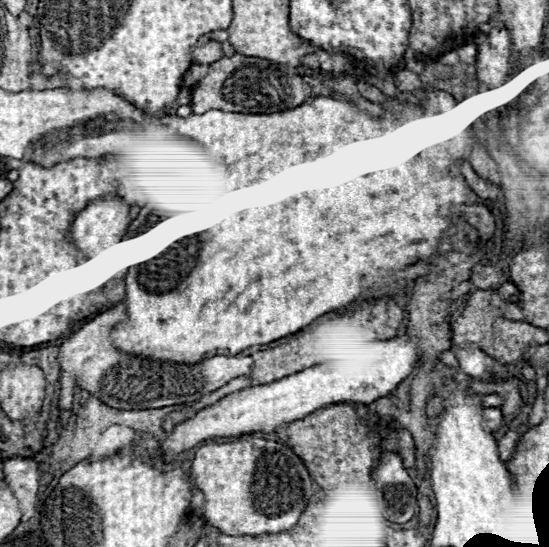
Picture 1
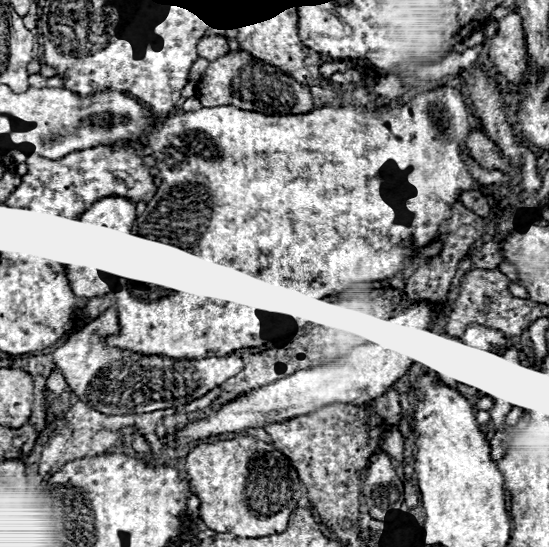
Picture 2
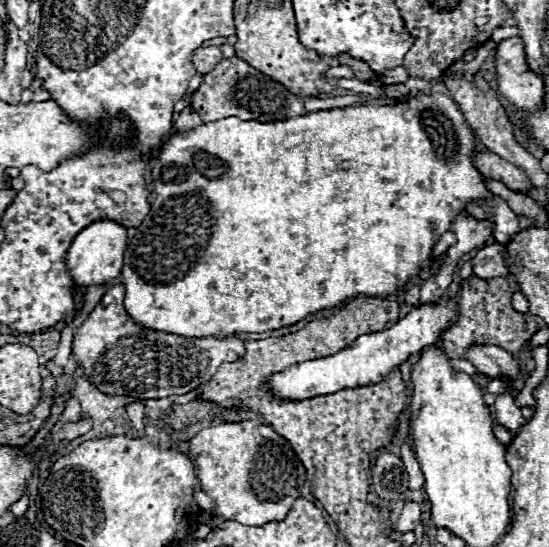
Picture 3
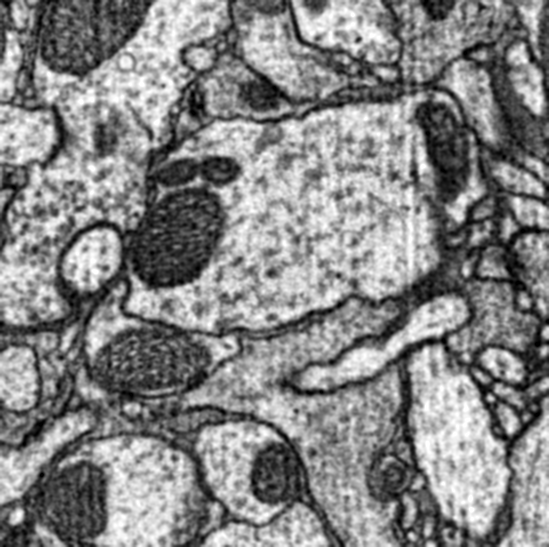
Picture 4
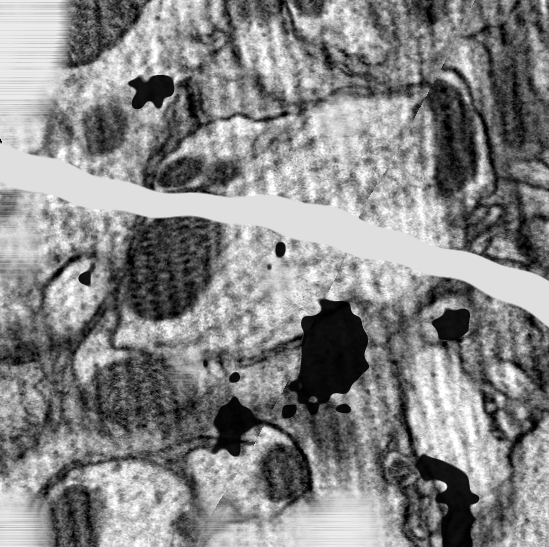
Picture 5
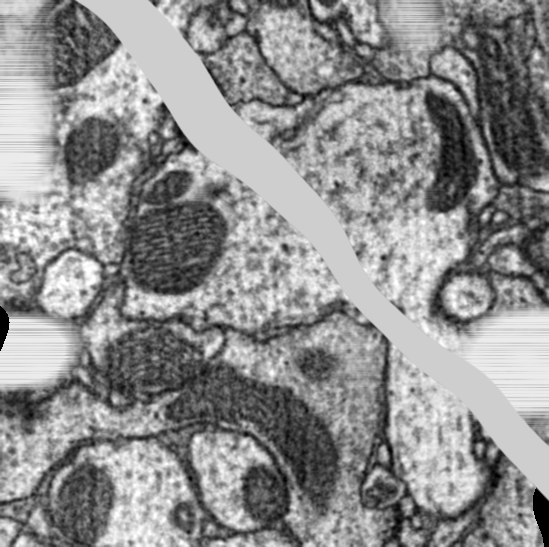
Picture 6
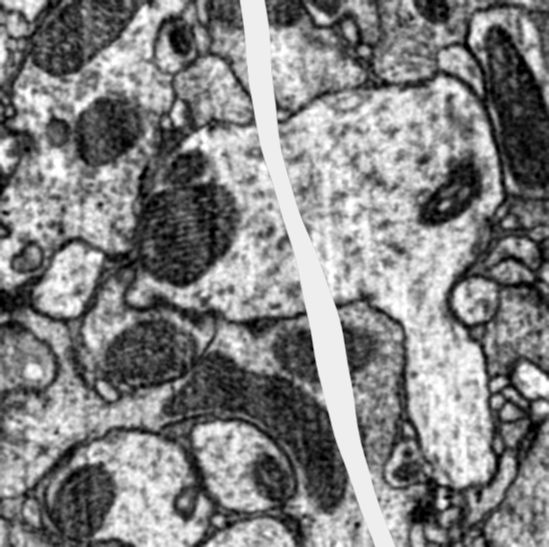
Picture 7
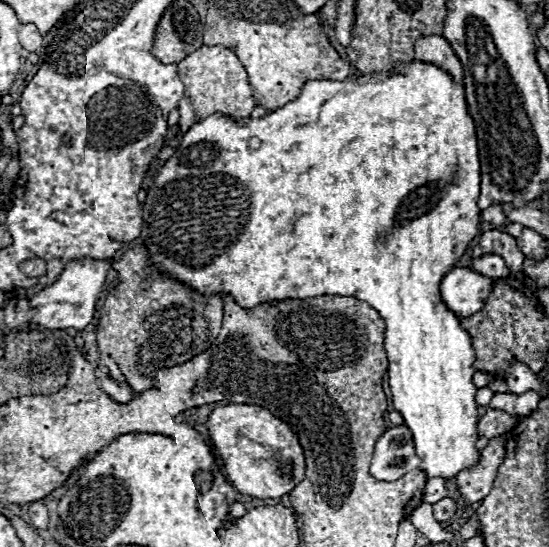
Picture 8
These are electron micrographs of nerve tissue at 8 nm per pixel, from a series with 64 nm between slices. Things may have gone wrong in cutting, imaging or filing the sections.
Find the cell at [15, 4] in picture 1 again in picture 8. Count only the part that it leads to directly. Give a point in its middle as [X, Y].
[31, 39]

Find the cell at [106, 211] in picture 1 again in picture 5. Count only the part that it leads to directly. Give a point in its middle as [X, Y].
[71, 300]

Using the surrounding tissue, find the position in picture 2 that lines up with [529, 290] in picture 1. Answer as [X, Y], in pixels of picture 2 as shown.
[525, 269]

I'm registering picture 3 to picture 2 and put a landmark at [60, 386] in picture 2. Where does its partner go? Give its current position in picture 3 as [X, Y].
[65, 367]

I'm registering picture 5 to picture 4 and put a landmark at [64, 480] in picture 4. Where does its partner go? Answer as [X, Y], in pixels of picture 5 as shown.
[53, 506]

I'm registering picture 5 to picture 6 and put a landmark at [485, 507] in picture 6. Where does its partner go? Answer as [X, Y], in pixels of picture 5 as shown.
[502, 490]

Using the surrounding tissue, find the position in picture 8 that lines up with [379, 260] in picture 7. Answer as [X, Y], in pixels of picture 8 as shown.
[366, 253]

